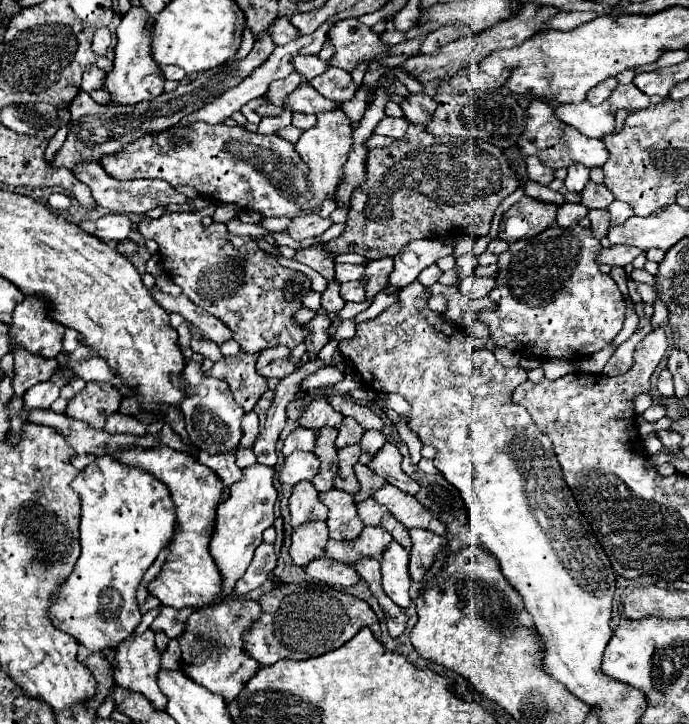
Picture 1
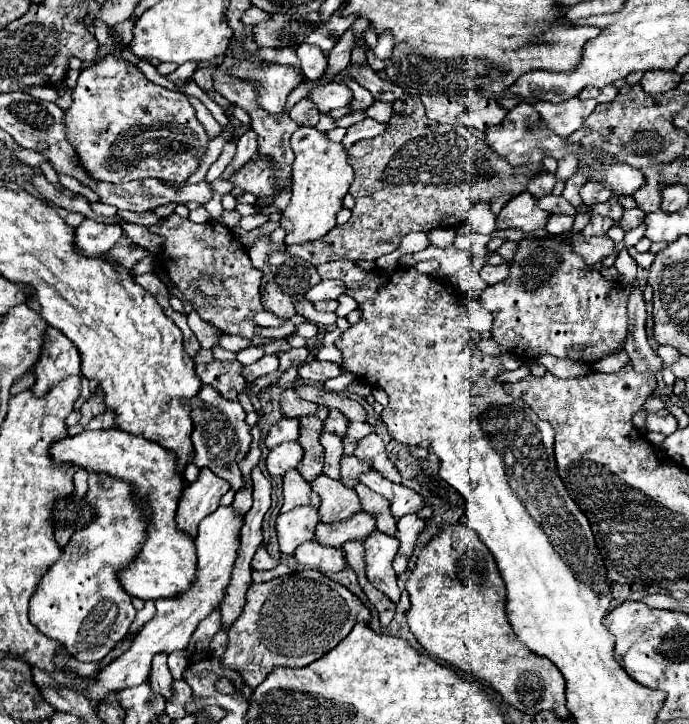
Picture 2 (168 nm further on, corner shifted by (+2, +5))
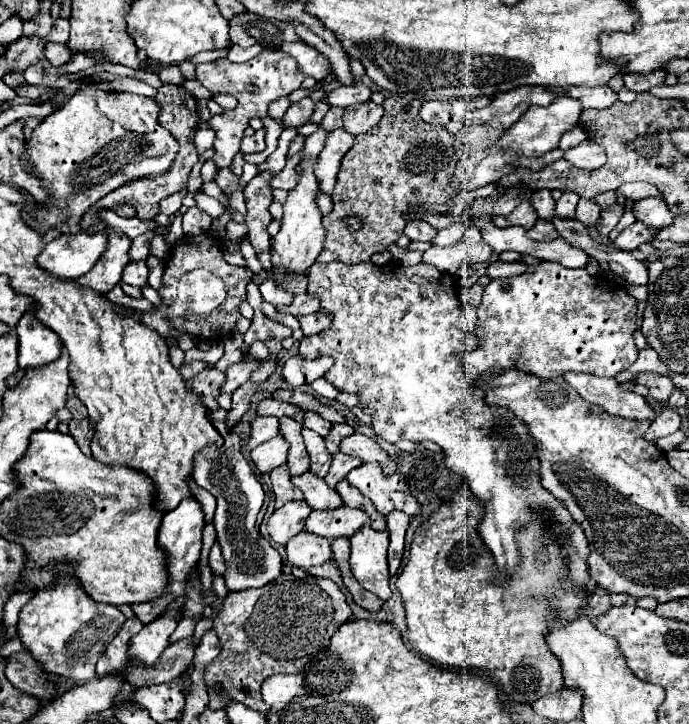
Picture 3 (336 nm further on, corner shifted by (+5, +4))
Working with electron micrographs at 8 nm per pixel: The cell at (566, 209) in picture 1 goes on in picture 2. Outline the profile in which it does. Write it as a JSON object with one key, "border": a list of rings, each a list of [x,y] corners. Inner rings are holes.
{"border":[[[553,213],[549,215],[549,221],[547,221],[547,231],[551,235],[563,235],[563,233],[569,233],[571,227],[573,227],[573,221],[575,221],[575,215],[563,215],[563,213]]]}

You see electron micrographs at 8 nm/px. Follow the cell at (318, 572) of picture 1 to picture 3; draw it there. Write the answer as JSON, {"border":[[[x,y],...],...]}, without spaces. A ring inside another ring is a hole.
{"border":[[[306,530],[290,538],[286,544],[286,560],[298,568],[318,566],[330,558],[332,558],[330,540],[316,536],[312,532],[306,532]]]}

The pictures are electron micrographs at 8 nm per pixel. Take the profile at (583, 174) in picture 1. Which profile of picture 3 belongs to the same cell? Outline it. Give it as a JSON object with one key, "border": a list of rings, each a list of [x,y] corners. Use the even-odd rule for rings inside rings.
{"border":[[[564,192],[562,198],[556,202],[556,216],[558,218],[574,218],[576,212],[576,204],[578,204],[580,196],[572,194],[572,192]]]}

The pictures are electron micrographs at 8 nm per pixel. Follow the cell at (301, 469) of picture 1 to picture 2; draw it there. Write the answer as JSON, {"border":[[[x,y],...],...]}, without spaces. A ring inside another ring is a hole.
{"border":[[[283,443],[271,449],[267,457],[267,471],[271,477],[283,477],[287,469],[297,469],[299,461],[303,459],[303,447],[299,443]]]}

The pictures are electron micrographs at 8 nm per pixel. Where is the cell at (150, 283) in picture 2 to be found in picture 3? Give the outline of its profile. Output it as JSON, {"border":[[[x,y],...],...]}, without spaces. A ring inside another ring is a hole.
{"border":[[[146,260],[128,262],[126,268],[122,270],[122,280],[126,284],[132,284],[132,286],[142,288],[148,282],[148,266],[146,266]]]}

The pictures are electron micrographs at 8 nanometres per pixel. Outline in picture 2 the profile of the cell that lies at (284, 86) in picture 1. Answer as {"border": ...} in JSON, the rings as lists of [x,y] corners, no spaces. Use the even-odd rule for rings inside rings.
{"border":[[[249,58],[241,59],[231,69],[231,75],[255,81],[259,89],[259,105],[269,113],[281,113],[287,95],[301,83],[301,75],[289,65],[261,65]]]}

